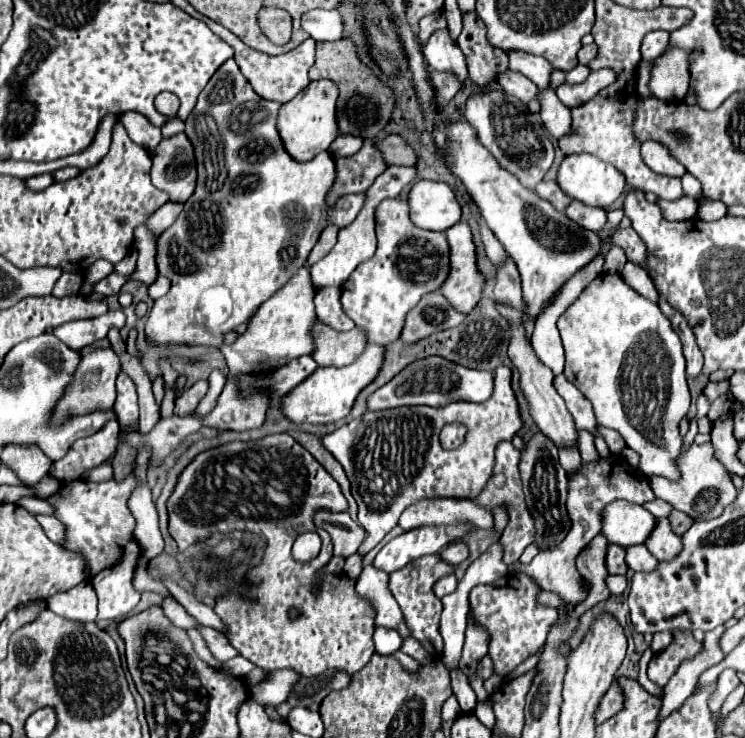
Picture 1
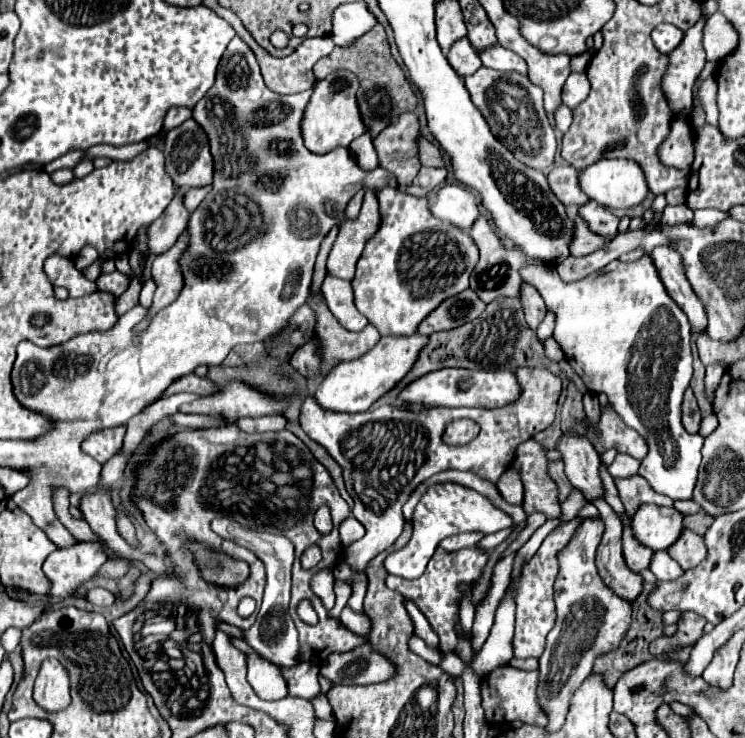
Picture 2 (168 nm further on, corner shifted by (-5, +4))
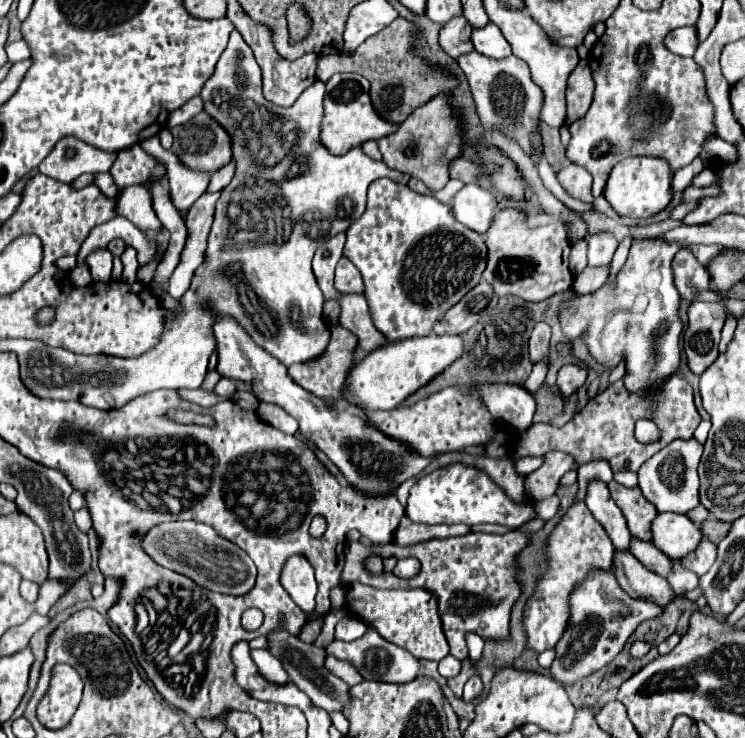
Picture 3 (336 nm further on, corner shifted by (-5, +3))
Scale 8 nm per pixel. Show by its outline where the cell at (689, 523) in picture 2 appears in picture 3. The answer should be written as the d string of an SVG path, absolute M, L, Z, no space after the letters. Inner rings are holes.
M709 518L709 520L705 520L705 522L699 526L699 530L703 532L703 536L705 536L707 540L711 540L713 544L719 544L719 542L725 538L725 534L727 534L729 524L727 524L727 522L719 522L719 520L715 520L715 518Z

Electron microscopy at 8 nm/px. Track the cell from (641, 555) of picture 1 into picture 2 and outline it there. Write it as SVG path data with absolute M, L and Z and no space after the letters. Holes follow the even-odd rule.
M657 551L655 555L653 555L653 559L651 559L651 567L649 567L653 573L655 573L655 577L659 579L659 581L673 581L673 579L679 579L685 571L669 557L669 553L667 551Z

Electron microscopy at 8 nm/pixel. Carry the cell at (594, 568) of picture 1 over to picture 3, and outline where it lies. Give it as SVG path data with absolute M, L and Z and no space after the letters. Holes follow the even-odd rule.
M625 550L615 552L612 572L619 586L631 598L649 600L663 606L675 596L667 580L649 572L635 556L631 556L631 552L625 552Z

